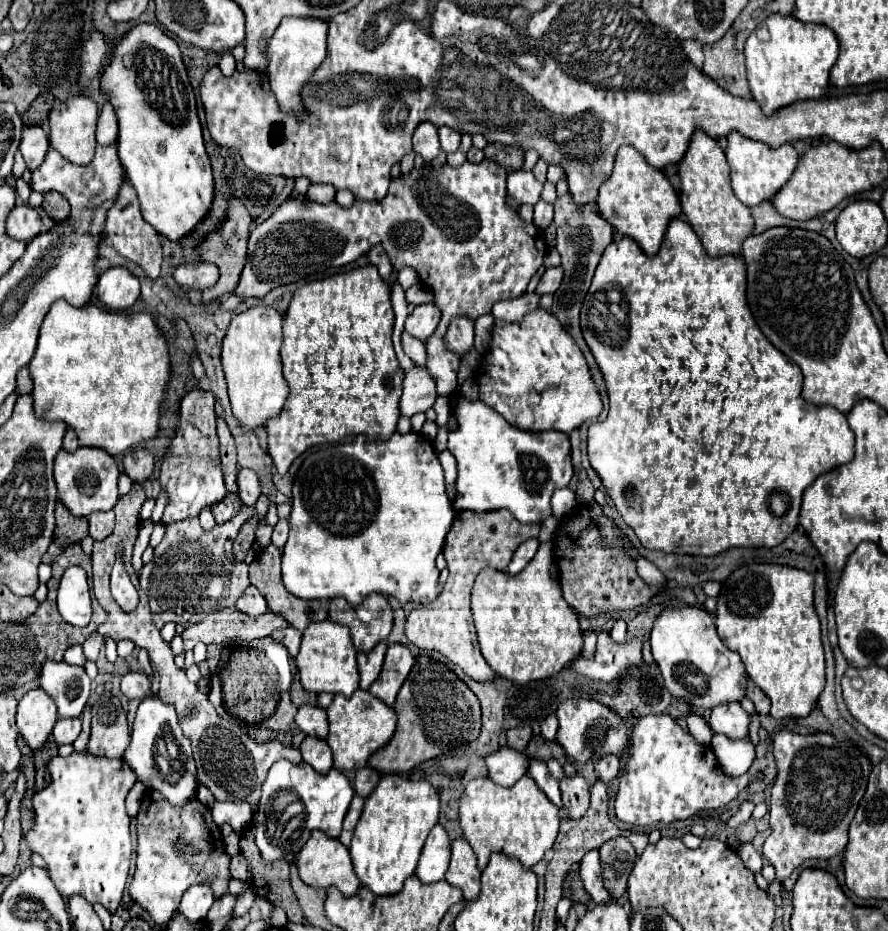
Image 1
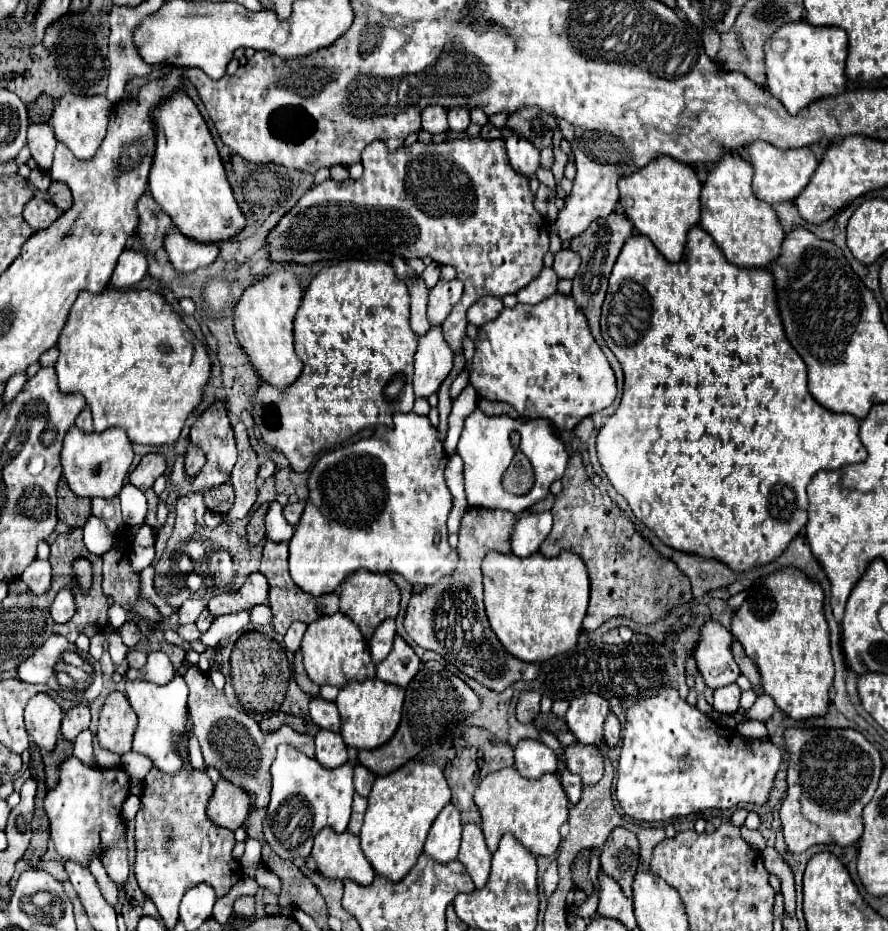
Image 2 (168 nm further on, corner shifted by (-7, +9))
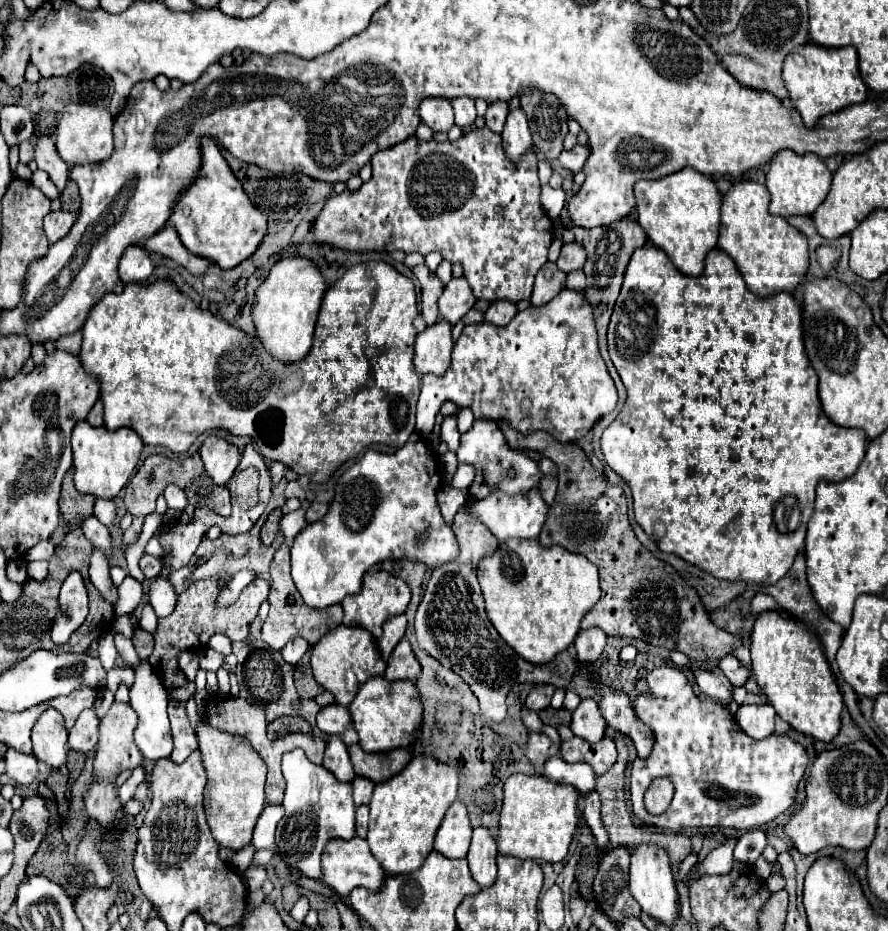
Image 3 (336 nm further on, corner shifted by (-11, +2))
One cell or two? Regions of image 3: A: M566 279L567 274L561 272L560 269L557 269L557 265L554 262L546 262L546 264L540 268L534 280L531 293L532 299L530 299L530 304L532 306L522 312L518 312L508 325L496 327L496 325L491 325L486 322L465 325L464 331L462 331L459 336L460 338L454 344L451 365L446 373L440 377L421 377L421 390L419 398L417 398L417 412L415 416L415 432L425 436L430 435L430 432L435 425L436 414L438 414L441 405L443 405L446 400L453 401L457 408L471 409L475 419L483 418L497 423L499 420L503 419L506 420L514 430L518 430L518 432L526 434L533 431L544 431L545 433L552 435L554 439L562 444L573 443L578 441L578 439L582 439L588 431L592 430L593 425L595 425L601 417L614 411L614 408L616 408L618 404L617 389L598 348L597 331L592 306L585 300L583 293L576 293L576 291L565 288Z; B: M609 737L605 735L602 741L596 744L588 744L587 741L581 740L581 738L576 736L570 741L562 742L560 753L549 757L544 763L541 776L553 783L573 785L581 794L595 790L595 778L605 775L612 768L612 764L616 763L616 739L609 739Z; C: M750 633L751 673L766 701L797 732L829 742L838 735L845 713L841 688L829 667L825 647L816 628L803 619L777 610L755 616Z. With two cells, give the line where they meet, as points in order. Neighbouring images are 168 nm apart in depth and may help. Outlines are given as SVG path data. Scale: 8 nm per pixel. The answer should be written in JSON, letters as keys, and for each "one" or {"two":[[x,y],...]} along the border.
{"A":{"two":[[565,288],[545,304],[532,306]]},"B":{"two":[[560,753],[568,762],[585,762],[592,769],[595,777]]},"C":"one"}

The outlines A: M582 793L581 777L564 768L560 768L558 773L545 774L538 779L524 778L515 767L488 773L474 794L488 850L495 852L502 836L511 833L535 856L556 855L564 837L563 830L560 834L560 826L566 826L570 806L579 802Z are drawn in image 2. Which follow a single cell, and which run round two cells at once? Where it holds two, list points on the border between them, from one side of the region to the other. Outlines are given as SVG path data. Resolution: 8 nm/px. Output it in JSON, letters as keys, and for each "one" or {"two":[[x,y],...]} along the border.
{"A":{"two":[[557,773],[560,784],[572,804]]}}

